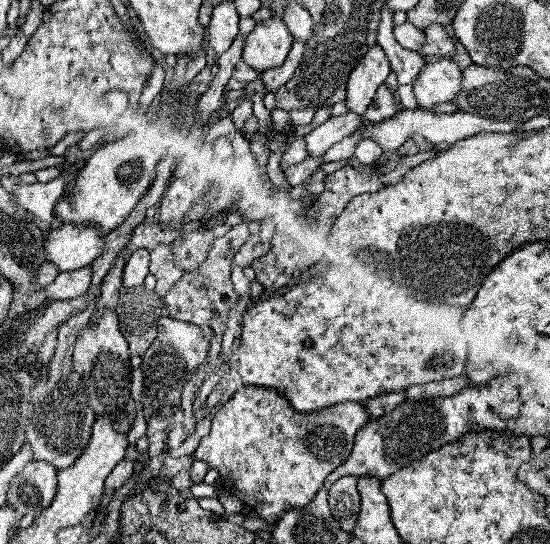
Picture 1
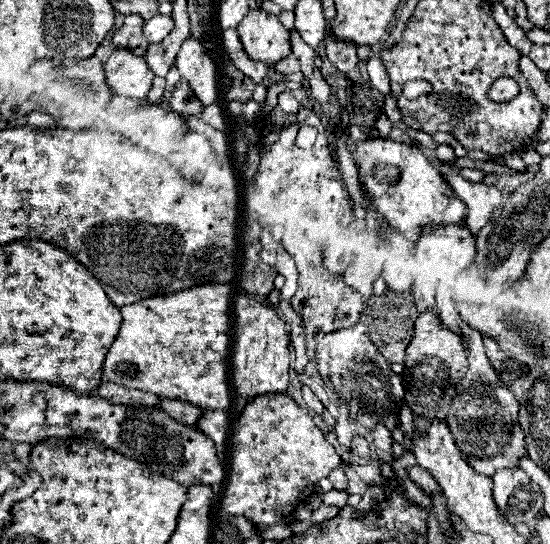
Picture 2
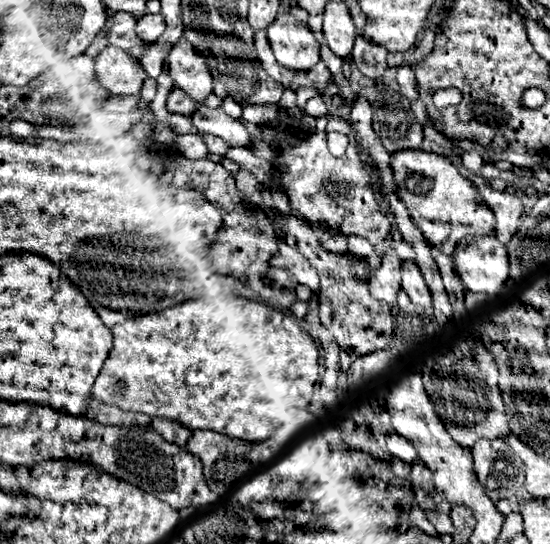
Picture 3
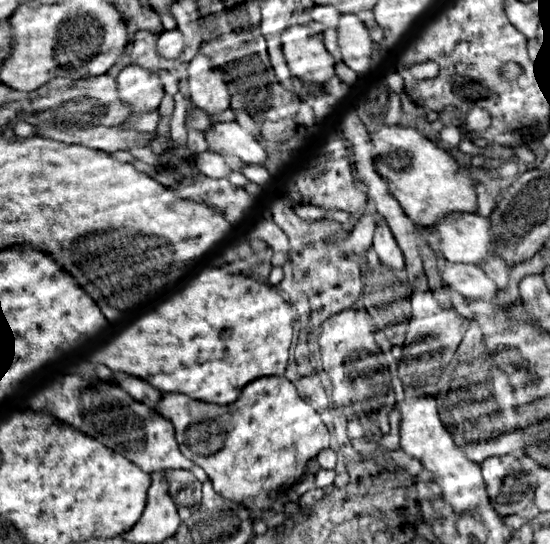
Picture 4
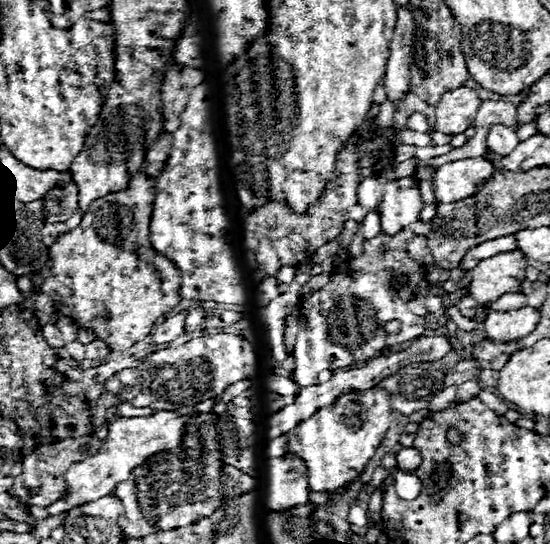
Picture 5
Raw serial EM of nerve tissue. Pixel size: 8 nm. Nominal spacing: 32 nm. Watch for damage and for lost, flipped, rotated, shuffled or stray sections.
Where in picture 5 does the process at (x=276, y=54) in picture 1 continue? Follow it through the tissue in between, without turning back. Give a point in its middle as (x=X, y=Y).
(x=502, y=274)

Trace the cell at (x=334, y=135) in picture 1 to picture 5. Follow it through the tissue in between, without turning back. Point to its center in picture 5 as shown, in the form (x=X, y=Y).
(x=402, y=199)

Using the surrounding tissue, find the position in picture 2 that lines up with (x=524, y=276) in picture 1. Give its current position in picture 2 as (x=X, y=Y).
(x=56, y=276)

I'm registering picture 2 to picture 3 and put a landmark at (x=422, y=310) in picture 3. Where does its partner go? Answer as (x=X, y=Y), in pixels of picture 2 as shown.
(x=399, y=292)

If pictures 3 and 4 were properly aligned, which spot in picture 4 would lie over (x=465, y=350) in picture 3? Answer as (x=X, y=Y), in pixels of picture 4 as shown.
(x=480, y=376)

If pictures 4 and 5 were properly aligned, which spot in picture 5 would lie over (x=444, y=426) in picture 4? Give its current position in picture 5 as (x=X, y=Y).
(x=147, y=457)

